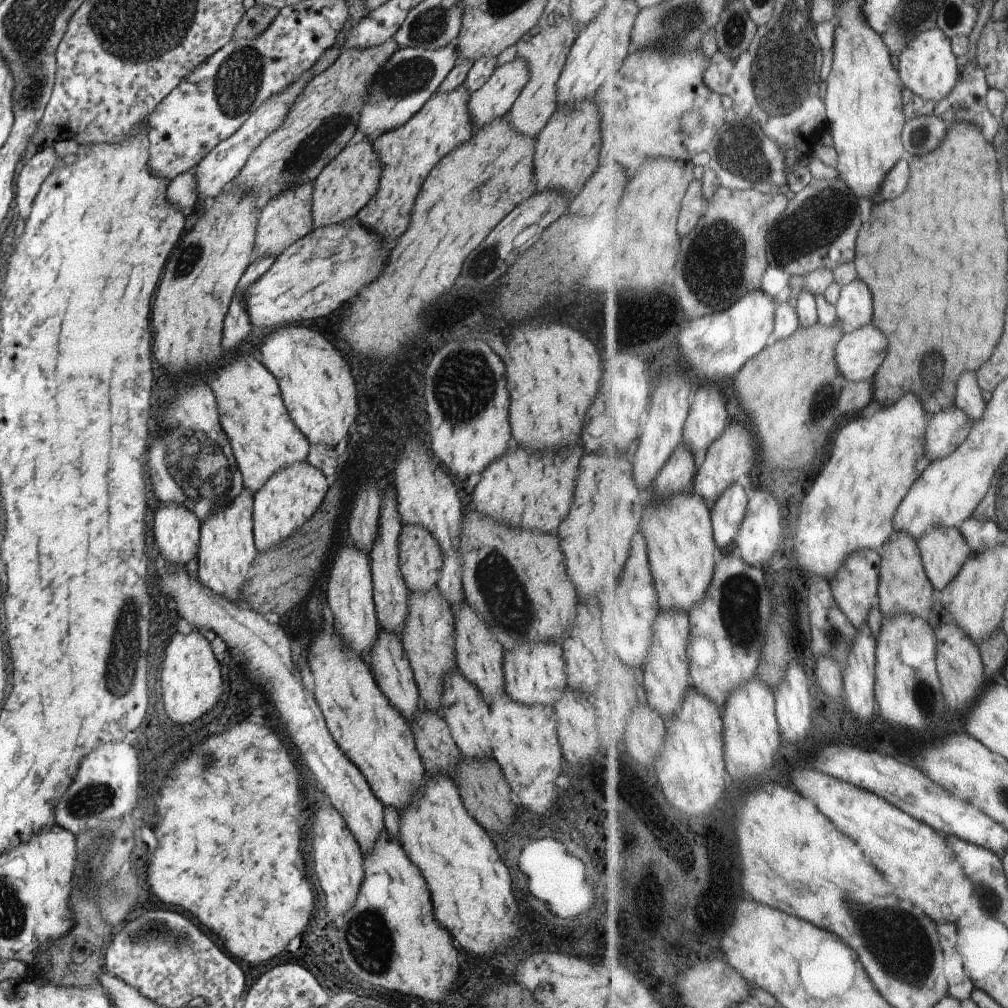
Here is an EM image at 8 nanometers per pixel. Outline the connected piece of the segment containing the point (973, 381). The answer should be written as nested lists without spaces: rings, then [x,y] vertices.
[[[968,372],[968,374],[964,374],[964,378],[960,378],[955,404],[965,408],[965,411],[978,422],[986,414],[989,407],[984,393],[985,390],[982,388],[976,372]]]

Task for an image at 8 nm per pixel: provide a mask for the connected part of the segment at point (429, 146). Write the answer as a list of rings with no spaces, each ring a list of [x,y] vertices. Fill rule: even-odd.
[[[464,85],[450,92],[436,92],[408,122],[383,132],[373,141],[382,165],[379,187],[356,216],[369,231],[379,234],[384,244],[391,246],[407,229],[415,198],[434,165],[473,135],[475,124],[468,106],[470,97]]]

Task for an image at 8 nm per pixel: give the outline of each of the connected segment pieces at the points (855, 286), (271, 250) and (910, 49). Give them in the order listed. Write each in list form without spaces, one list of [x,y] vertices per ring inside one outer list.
[[[860,277],[844,287],[837,304],[843,324],[853,330],[872,324],[876,316],[876,296],[870,284]]]
[[[306,181],[304,184],[283,190],[264,205],[259,214],[255,234],[256,256],[254,258],[264,255],[278,256],[284,252],[284,249],[314,229],[312,216],[313,187],[313,181]]]
[[[940,26],[917,34],[899,54],[899,60],[904,82],[928,100],[939,102],[951,95],[963,76],[961,57],[956,54],[953,38]]]

